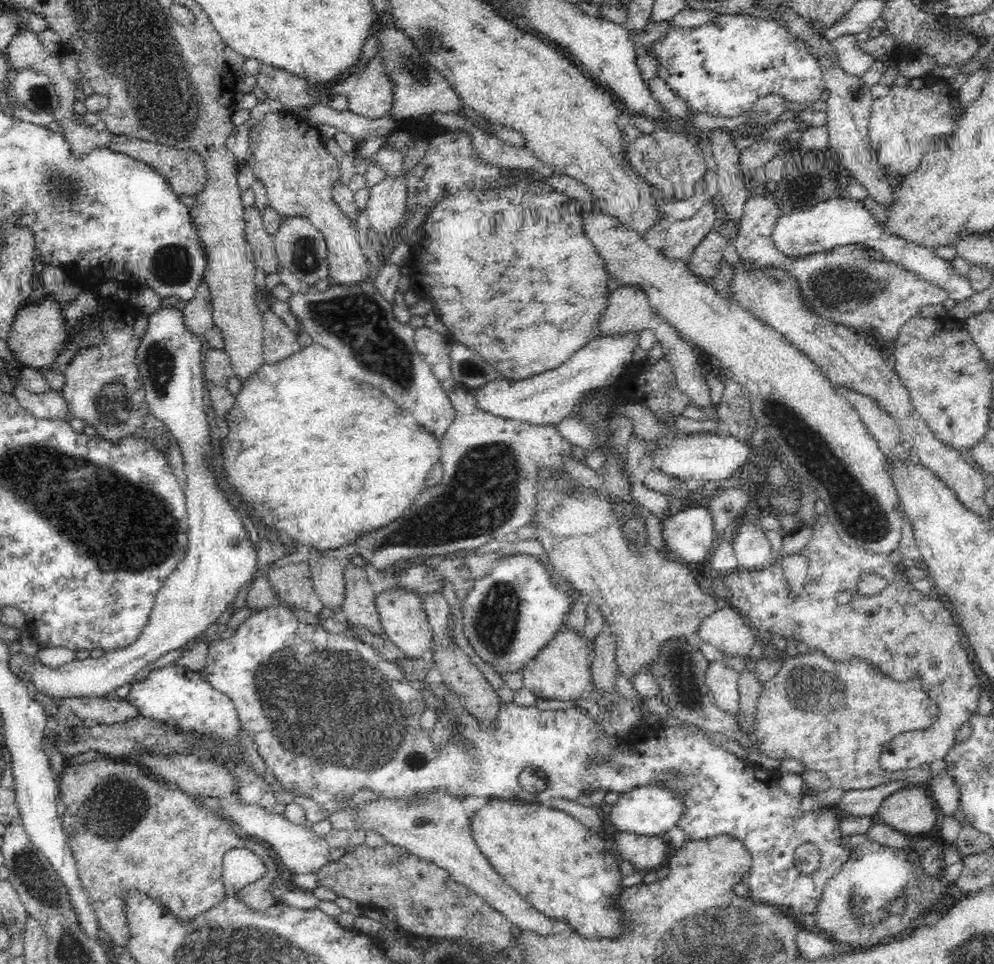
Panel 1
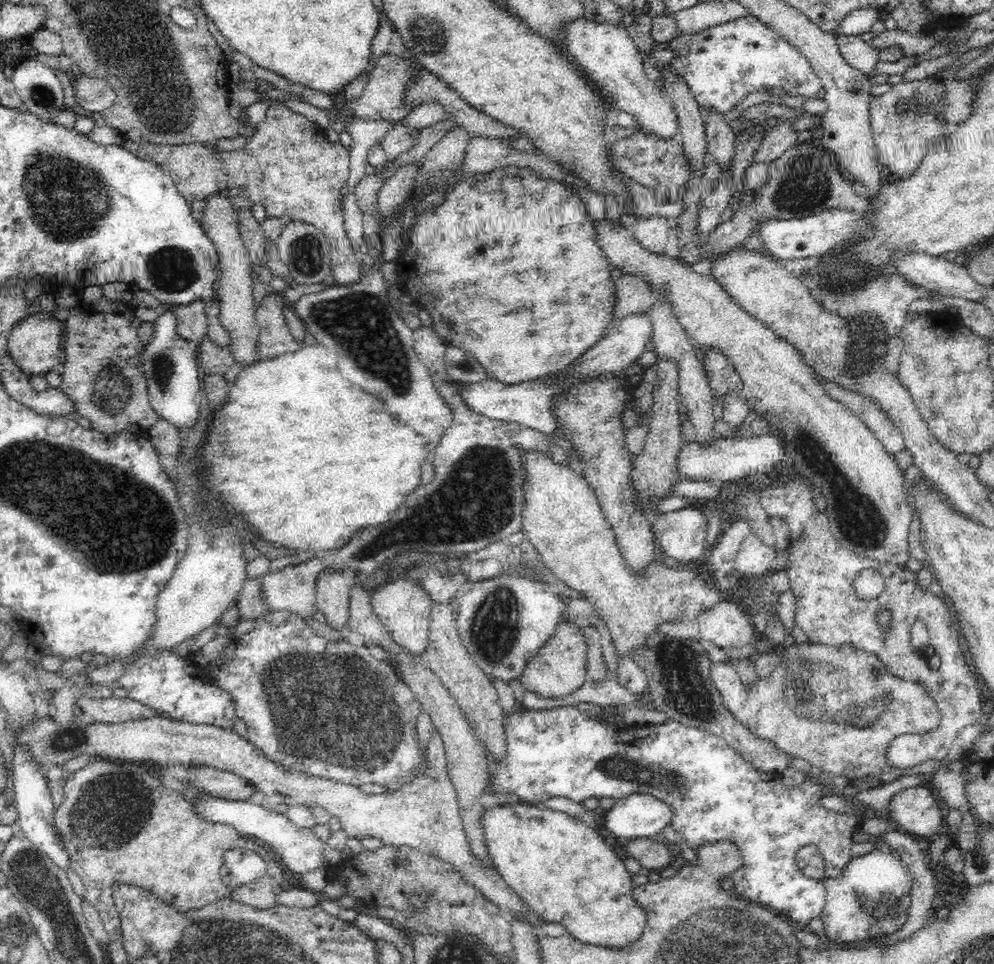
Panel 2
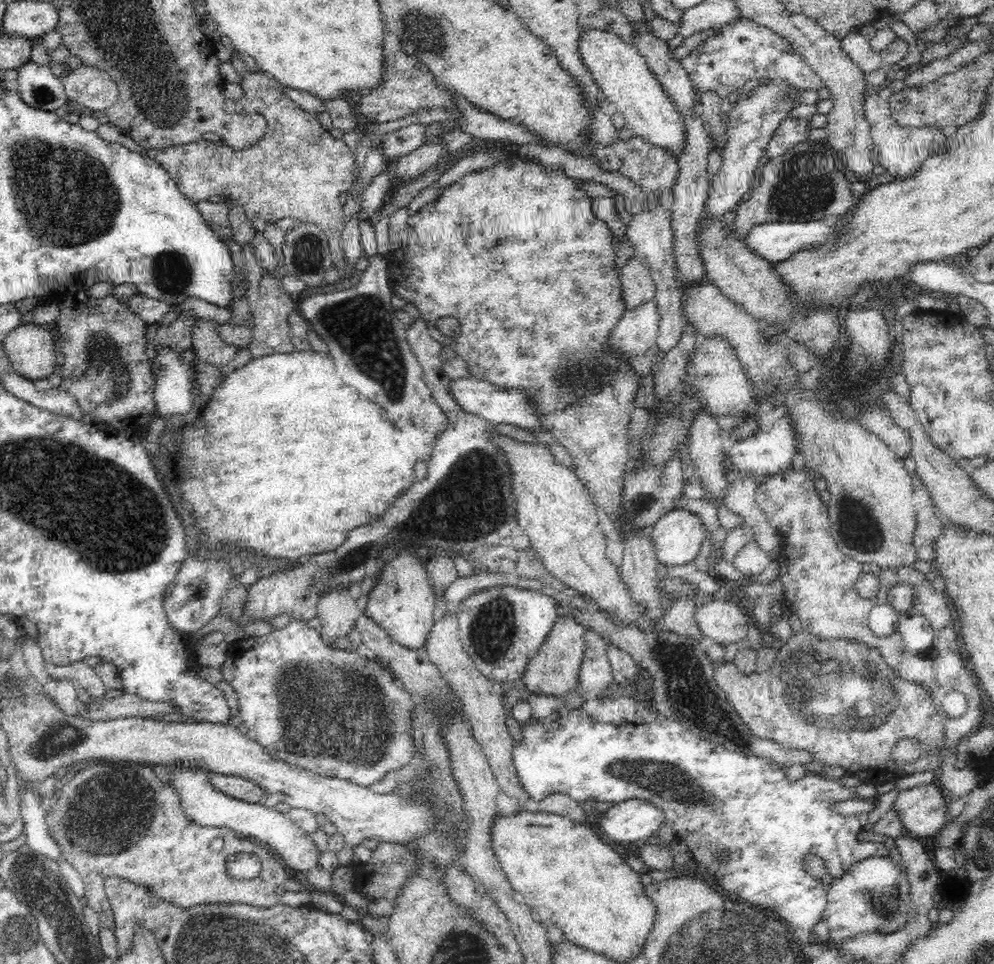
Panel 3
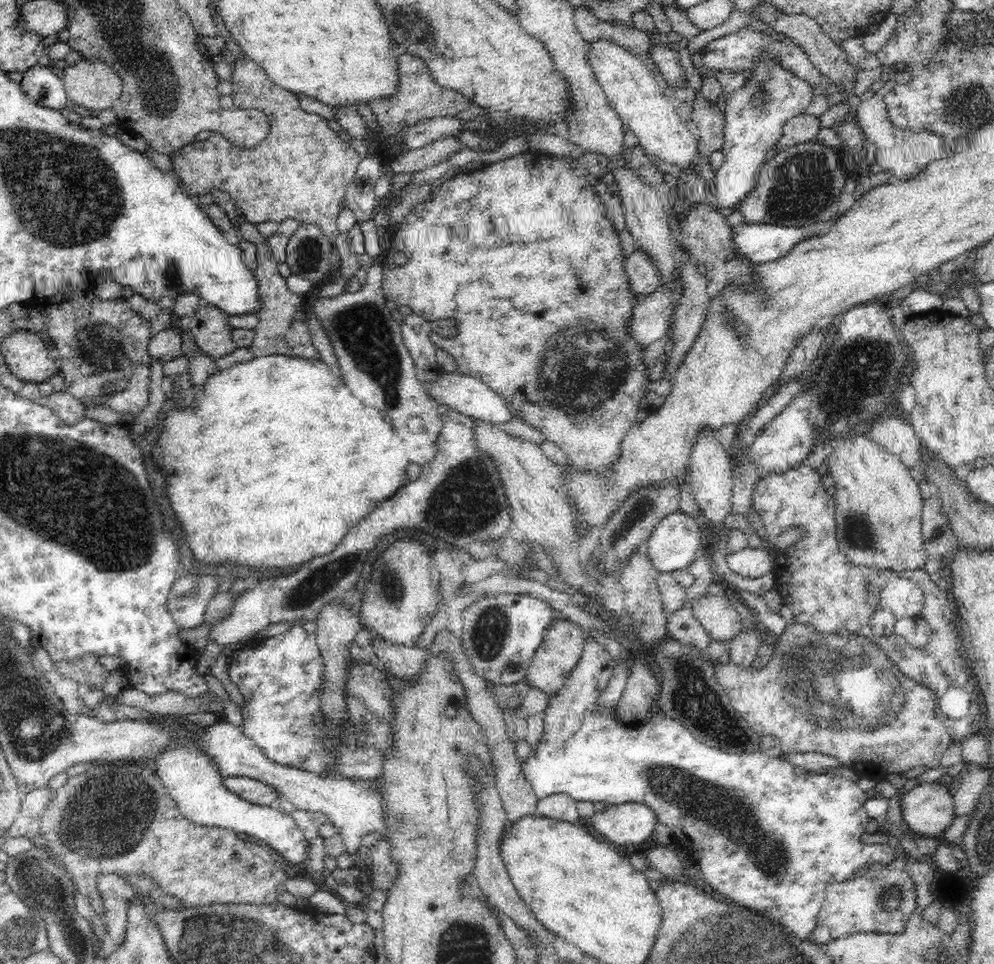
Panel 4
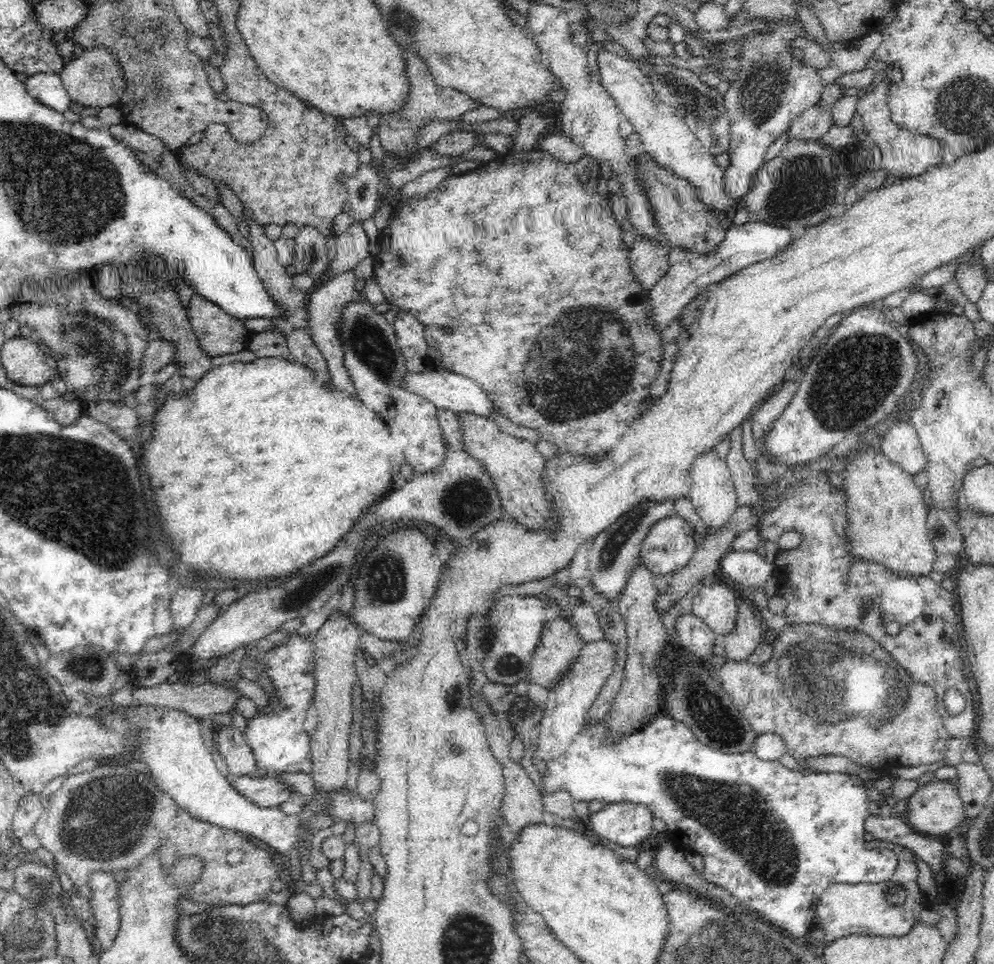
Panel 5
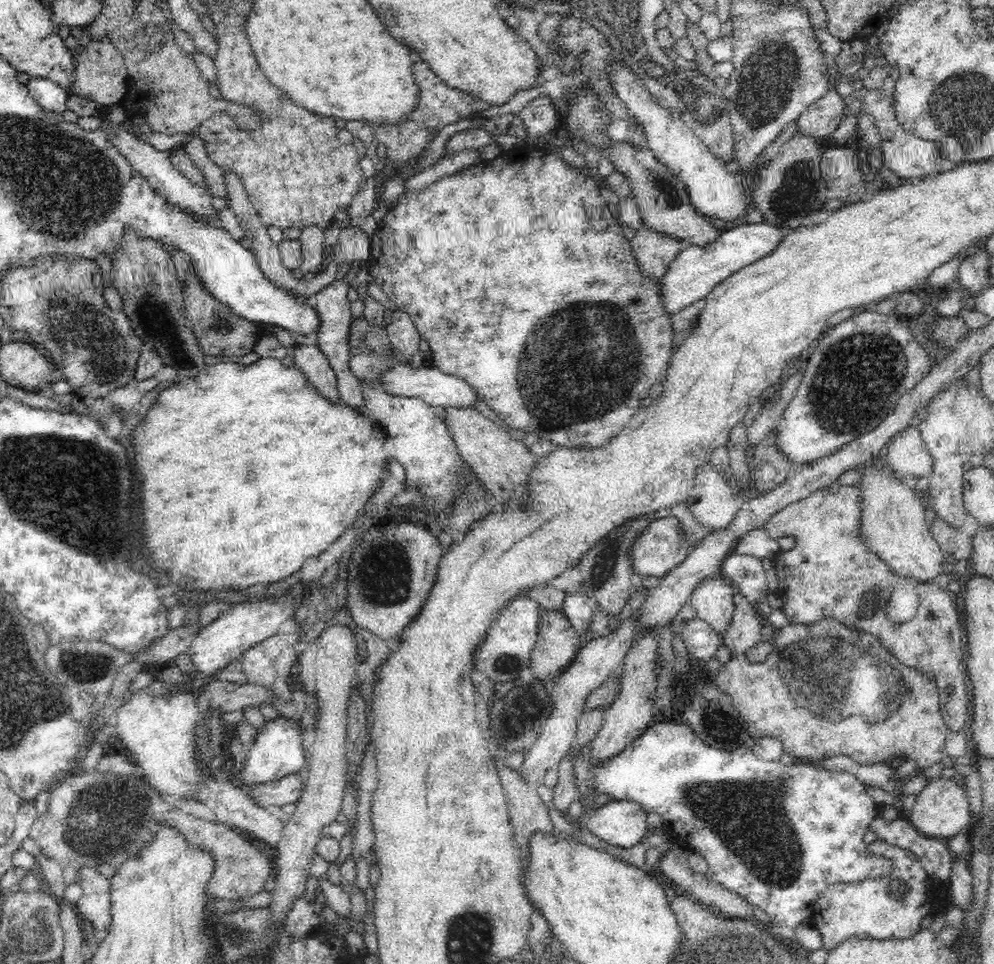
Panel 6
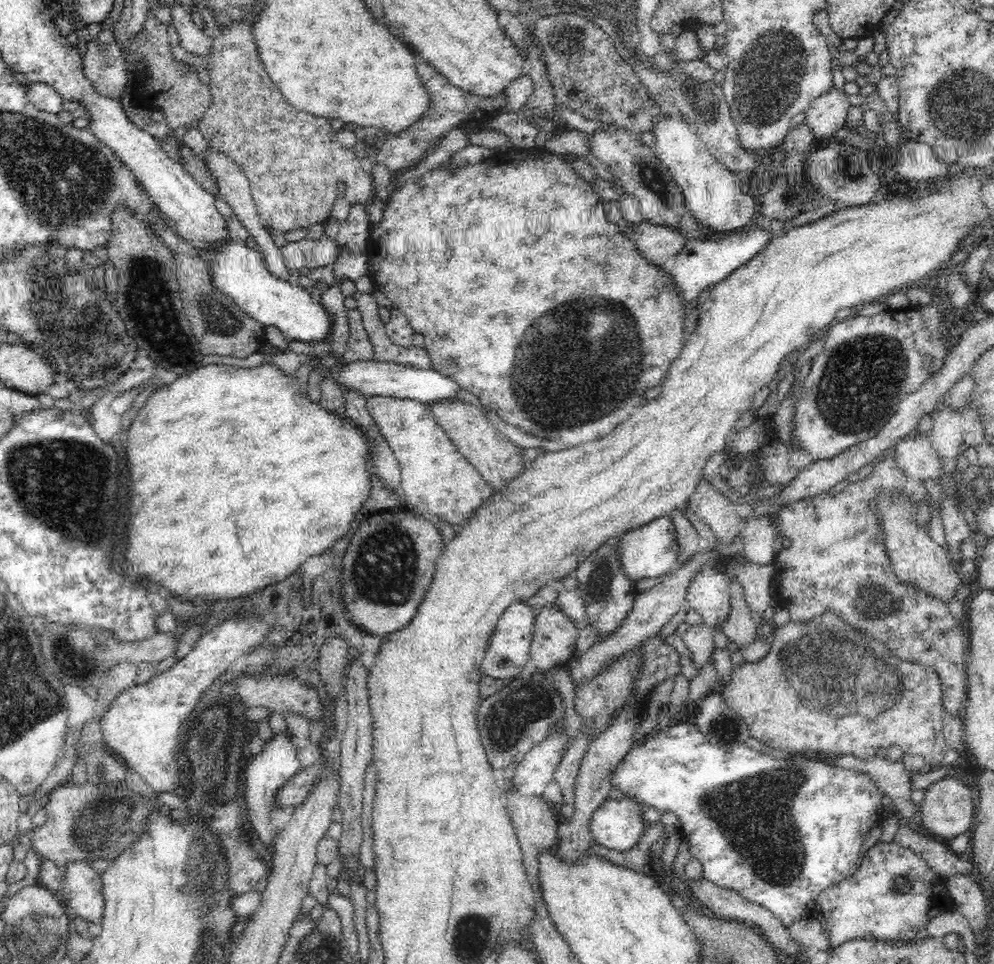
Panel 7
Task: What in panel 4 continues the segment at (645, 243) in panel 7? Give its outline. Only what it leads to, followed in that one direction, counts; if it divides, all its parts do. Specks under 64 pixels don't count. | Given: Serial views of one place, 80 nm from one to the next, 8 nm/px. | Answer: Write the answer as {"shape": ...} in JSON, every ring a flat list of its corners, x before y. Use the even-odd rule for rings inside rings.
{"shape":[[635,248,635,251,625,258,623,267,630,282,631,293,636,299,640,297,641,300,661,286,658,271,643,250]]}

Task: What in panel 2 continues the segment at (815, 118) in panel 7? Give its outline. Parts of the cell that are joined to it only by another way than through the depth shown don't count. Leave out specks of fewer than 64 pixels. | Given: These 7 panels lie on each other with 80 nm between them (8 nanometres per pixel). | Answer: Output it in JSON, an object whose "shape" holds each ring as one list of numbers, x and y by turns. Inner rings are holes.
{"shape":[[780,119,780,122,766,136,760,148,754,152,752,163,767,163,776,161,784,152,796,147,800,142,800,132,790,127,790,121]]}

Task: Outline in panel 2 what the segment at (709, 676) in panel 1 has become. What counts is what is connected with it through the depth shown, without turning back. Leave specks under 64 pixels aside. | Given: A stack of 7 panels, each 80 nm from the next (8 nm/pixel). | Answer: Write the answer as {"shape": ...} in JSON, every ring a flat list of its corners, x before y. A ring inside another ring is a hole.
{"shape":[[795,643,782,647,780,653,782,661,773,674,754,685,742,684,734,661,712,663,710,667,710,679,714,683,714,689,722,695,723,705,759,739,768,740,778,751,790,757,804,759,811,767,821,768,822,772,844,776,850,784,863,791,901,776,924,776,941,766,938,761,928,760,921,766,898,769,890,767,886,761,886,752,897,736,924,734,938,728,942,711,922,685,894,677,880,663,878,657,858,651,852,645,843,645,836,649,830,645]]}

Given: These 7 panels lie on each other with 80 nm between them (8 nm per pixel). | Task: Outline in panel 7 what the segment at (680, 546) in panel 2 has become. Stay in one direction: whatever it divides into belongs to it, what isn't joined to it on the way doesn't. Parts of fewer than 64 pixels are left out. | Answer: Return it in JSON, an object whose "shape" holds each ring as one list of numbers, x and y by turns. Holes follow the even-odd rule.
{"shape":[[664,515,634,528,620,537,618,540,618,559,622,563,622,569,627,577,634,582,641,578,661,578,669,573,678,560,678,542,676,541,676,529,674,523]]}

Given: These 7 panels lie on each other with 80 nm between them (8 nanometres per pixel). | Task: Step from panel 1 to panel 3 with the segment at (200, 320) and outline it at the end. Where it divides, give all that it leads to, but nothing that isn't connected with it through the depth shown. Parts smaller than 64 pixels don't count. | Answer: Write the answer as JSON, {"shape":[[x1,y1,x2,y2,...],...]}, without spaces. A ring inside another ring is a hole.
{"shape":[[182,311,170,326,158,327,153,344,156,350,172,347,174,349,191,348,194,338,194,326,199,318]]}

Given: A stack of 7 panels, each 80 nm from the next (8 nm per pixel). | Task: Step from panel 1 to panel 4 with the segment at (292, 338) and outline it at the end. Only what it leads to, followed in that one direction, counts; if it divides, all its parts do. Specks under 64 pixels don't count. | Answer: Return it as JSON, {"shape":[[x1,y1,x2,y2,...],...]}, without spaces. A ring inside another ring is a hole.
{"shape":[[266,239,260,246,255,248,254,256,257,257,257,266,255,276,258,282,259,299,261,307,255,312,258,323,253,328,255,335,252,344,248,347,255,357,270,355,292,355,292,348,286,341,285,334,288,332,291,322,294,320,294,314,304,308,304,303,300,294,289,290,286,278,280,275,278,262,275,261,271,248]]}

